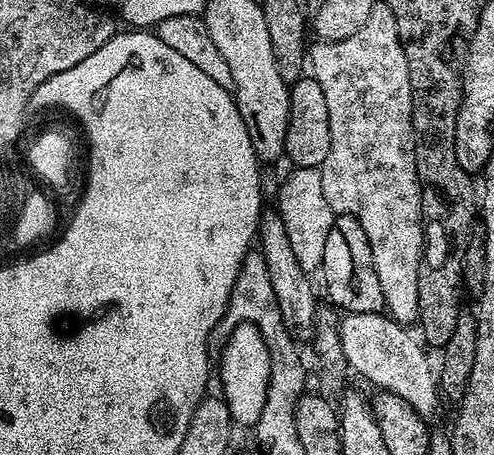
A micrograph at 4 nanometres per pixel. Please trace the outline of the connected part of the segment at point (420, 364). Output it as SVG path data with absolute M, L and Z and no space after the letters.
M345 313L340 316L339 324L342 357L347 366L367 382L374 383L374 388L403 397L422 419L432 420L432 415L443 404L443 396L434 364L433 367L429 364L422 340L414 332L413 336L406 324L396 323L385 313Z

